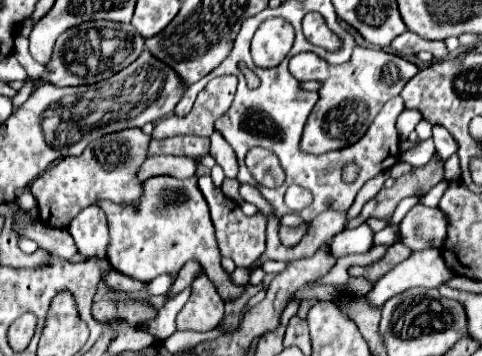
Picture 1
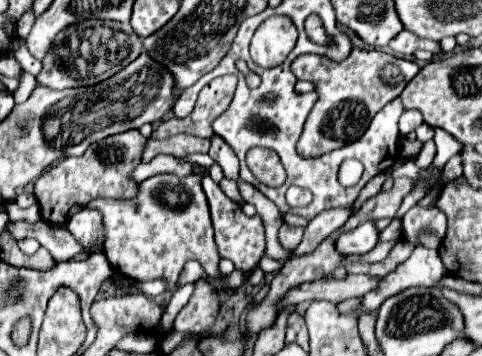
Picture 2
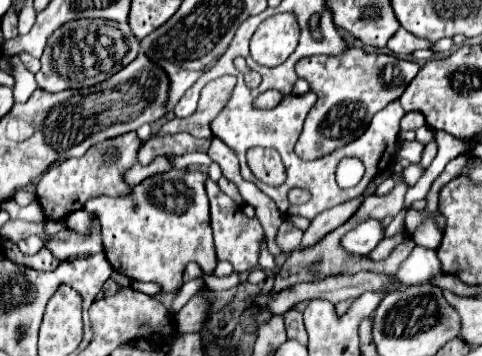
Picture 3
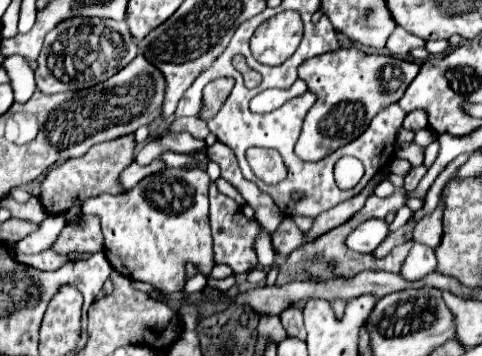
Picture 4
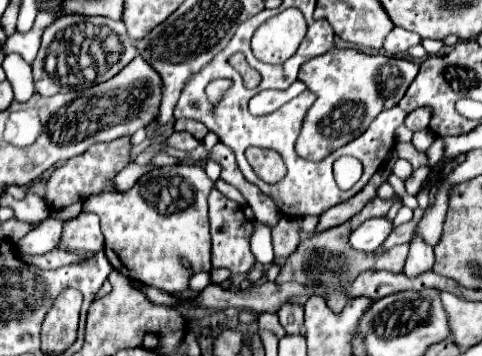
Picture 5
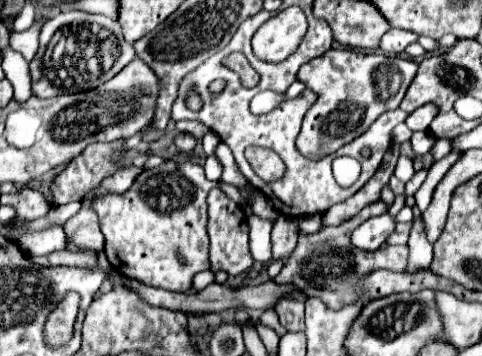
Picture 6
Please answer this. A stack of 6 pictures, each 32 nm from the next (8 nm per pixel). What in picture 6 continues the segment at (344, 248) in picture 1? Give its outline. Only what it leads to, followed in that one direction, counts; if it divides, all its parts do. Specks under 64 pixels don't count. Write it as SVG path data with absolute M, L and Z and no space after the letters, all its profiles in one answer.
M390 212L374 216L352 232L352 244L362 250L376 250L394 232L396 218Z

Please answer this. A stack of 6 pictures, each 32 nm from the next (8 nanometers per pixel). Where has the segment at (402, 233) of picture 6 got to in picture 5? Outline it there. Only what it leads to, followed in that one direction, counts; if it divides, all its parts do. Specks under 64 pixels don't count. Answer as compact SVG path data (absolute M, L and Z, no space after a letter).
M417 208L413 211L413 218L407 223L404 223L396 227L388 236L388 238L383 242L383 244L376 250L376 253L382 254L389 250L390 248L410 242L412 234L424 215L425 210Z

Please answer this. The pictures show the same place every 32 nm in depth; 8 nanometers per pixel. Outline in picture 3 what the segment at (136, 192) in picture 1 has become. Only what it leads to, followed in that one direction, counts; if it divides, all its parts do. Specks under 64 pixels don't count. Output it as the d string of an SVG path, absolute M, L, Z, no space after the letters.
M128 132L124 136L116 136L112 140L92 146L82 158L68 158L64 162L60 162L58 166L50 168L40 178L38 190L36 190L38 202L42 204L46 218L60 220L66 214L80 210L86 200L96 198L96 196L126 196L130 192L130 188L124 184L122 174L132 164L138 162L136 160L138 148L140 148L140 140L138 140L136 132Z

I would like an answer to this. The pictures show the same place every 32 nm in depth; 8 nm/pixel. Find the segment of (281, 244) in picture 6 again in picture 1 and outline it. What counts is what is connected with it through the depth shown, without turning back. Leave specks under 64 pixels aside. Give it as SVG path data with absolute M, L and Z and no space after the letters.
M302 224L302 226L296 226L296 228L282 226L282 228L280 228L280 242L282 242L284 246L288 246L288 248L296 246L296 244L302 240L302 236L306 234L306 228L308 228L308 224Z

